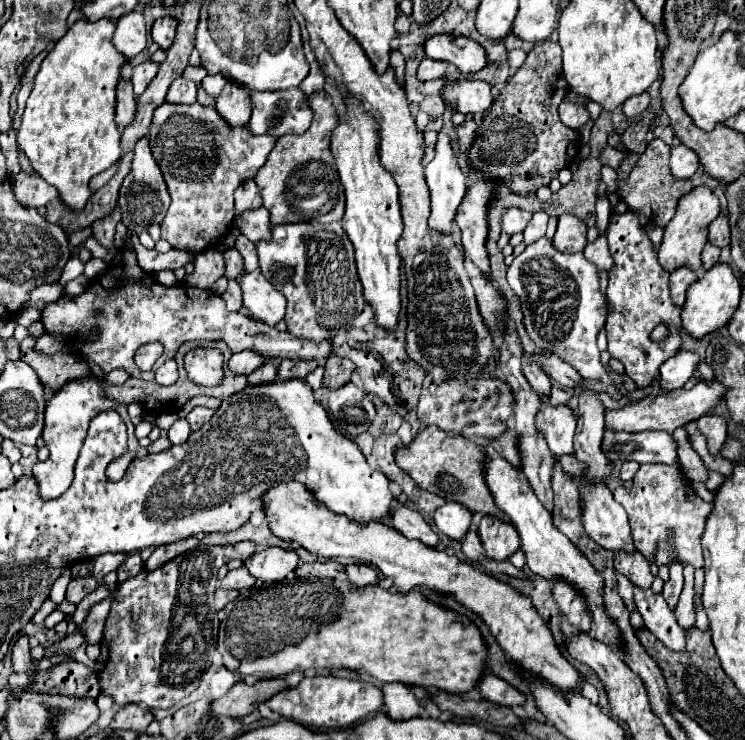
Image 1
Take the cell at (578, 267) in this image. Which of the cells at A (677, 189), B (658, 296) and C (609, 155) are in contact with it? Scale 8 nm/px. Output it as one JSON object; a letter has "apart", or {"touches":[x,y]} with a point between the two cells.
{"A":"apart","B":{"touches":[606,310]},"C":"apart"}

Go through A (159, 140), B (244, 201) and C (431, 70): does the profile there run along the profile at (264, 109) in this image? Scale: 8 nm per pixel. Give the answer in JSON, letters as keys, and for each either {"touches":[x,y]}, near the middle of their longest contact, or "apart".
{"A":{"touches":[260,134]},"B":"apart","C":"apart"}

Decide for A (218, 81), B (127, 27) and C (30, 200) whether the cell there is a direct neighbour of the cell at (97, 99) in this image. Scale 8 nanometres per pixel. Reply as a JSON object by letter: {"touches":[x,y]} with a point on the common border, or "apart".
{"A":"apart","B":{"touches":[113,42]},"C":{"touches":[50,184]}}

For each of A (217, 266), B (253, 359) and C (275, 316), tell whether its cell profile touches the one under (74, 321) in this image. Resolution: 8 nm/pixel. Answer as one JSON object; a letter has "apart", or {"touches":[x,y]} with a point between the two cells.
{"A":{"touches":[195,286]},"B":{"touches":[251,351]},"C":{"touches":[259,320]}}

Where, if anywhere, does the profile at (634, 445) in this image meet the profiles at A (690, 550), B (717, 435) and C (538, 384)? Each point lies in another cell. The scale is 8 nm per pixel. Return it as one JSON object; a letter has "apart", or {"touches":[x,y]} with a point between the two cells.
{"A":{"touches":[659,462]},"B":"apart","C":"apart"}

